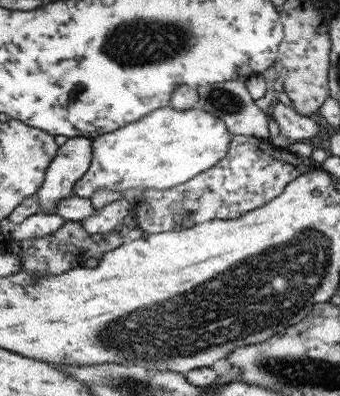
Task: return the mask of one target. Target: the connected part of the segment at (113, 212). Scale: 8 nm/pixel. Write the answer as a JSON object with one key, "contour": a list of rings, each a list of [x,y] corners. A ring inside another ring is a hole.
{"contour":[[[126,199],[118,200],[96,210],[93,216],[82,221],[82,226],[90,234],[106,234],[114,228],[119,230],[123,226],[124,217],[132,215],[132,210]]]}

